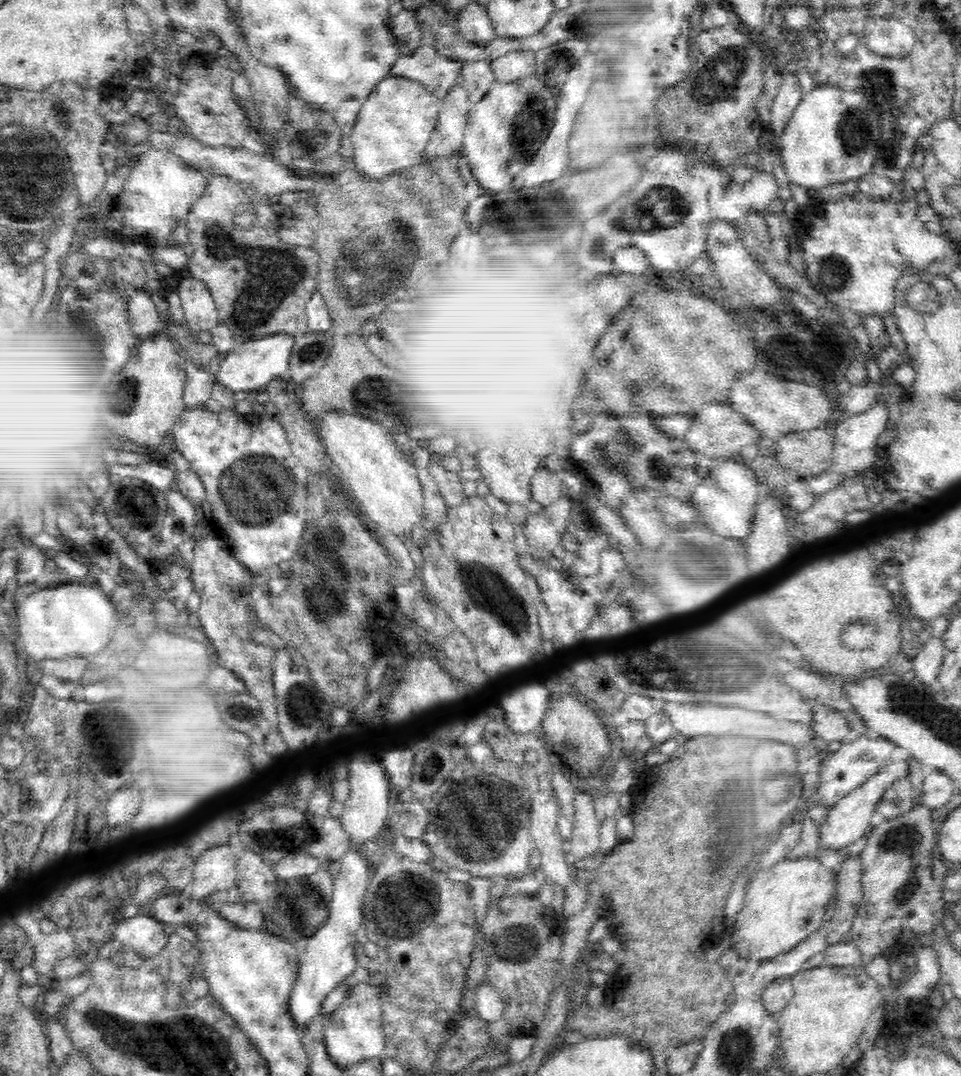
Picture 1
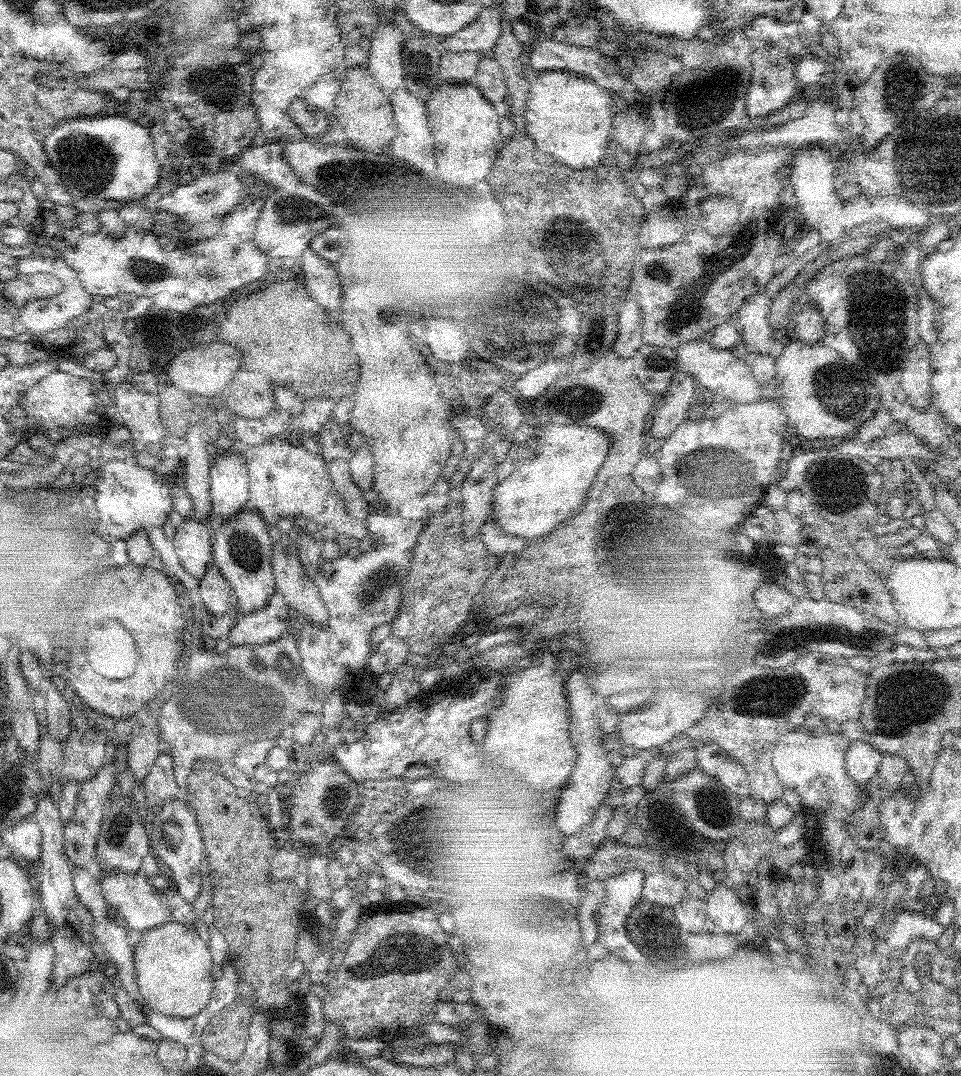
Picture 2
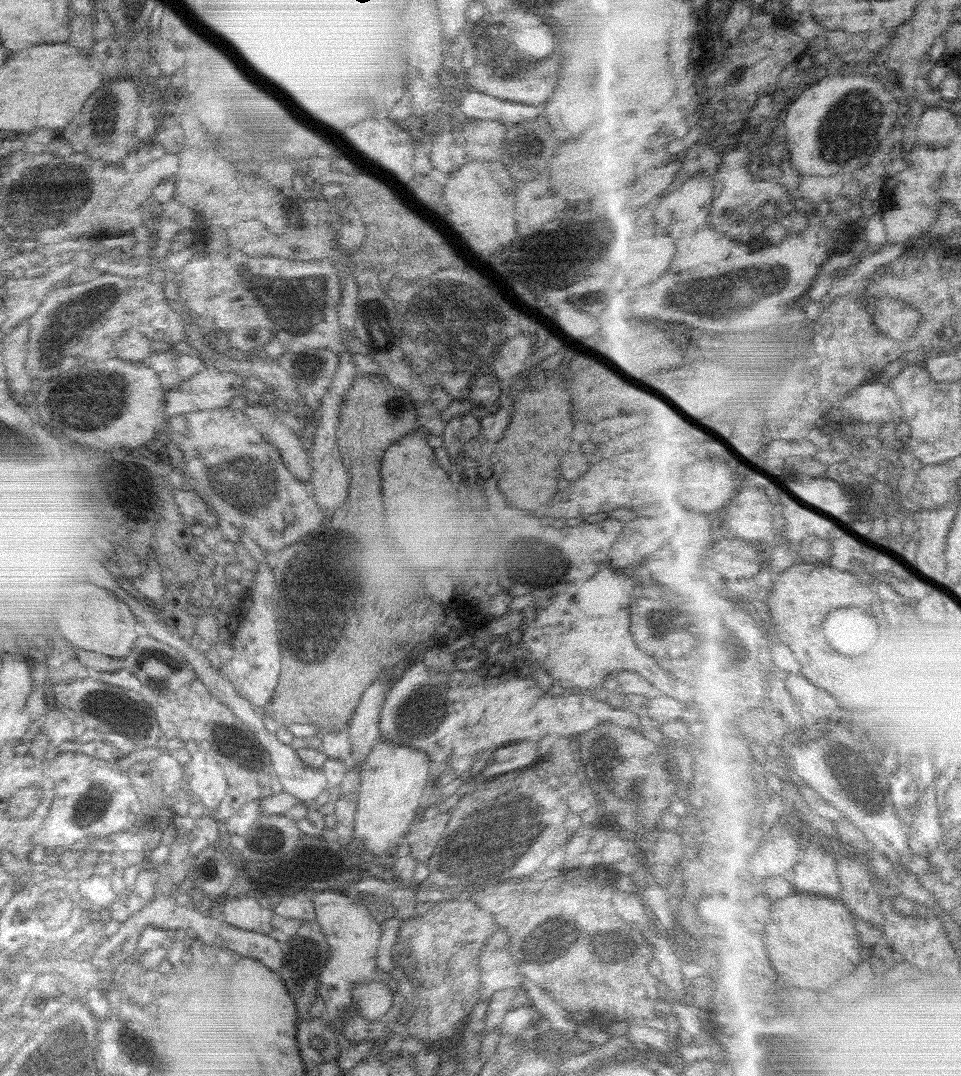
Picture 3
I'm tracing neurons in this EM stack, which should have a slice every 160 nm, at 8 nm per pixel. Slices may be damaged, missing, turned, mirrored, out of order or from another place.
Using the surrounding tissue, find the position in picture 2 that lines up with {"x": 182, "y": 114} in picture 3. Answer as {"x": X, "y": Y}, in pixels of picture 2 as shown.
{"x": 812, "y": 74}

